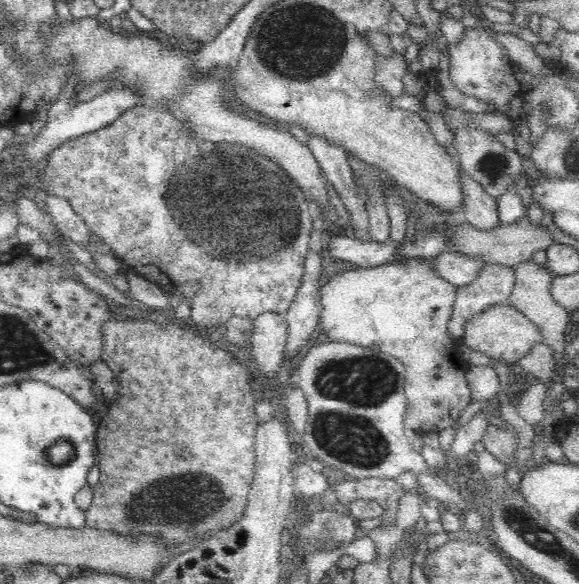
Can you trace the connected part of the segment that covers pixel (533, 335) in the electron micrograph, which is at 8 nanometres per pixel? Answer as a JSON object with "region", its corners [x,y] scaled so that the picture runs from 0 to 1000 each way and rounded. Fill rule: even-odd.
{"region":[[[869,519],[843,524],[843,531],[815,541],[815,548],[805,551],[801,574],[796,579],[812,598],[841,606],[848,613],[876,618],[886,627],[888,620],[905,613],[926,589],[940,587],[940,574],[933,562],[912,546],[902,533]]]}

